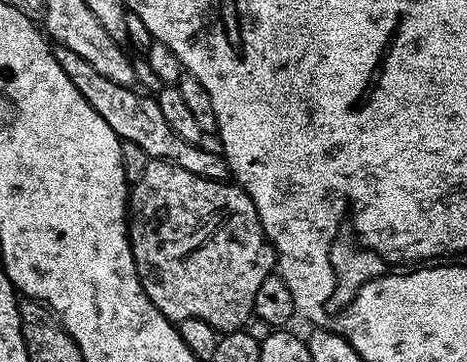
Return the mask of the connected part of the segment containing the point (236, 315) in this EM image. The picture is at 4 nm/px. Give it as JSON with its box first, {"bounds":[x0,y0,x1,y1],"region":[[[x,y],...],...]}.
{"bounds":[128,159,276,333],"region":[[[151,159],[144,177],[128,191],[130,248],[143,293],[175,324],[188,317],[208,321],[220,333],[241,331],[254,313],[256,292],[276,267],[274,246],[260,225],[252,197],[230,181],[212,181],[180,169],[180,165]]]}

